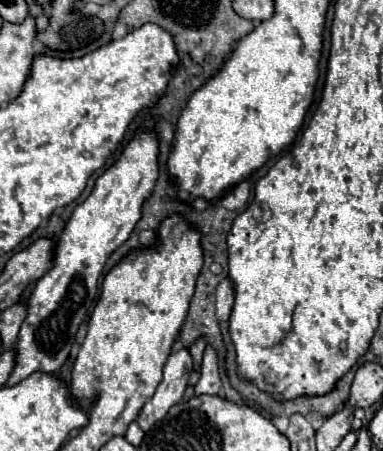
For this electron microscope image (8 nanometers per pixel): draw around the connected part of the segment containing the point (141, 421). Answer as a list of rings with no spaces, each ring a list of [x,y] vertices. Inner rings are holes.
[[[181,348],[177,354],[169,356],[169,360],[163,368],[163,380],[157,386],[157,392],[139,412],[137,424],[141,426],[143,432],[149,432],[155,422],[165,418],[165,414],[169,412],[171,406],[181,402],[191,370],[193,370],[193,360],[191,360],[189,350]]]

